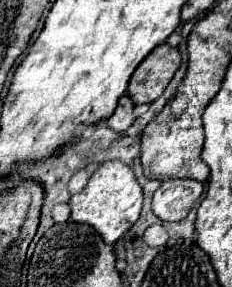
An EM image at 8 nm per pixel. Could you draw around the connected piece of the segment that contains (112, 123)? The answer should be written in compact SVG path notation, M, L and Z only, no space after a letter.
M127 94L121 96L121 100L119 100L119 104L117 104L117 110L115 110L113 116L107 120L107 126L113 128L113 130L117 130L117 132L127 130L127 128L133 124L133 120L135 120L133 108L135 108L135 104L131 102L131 98L129 98Z

